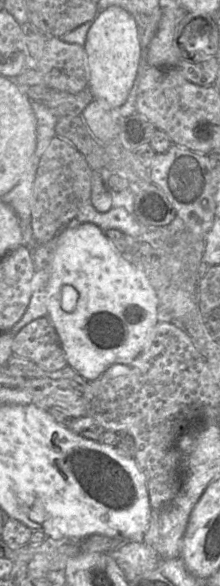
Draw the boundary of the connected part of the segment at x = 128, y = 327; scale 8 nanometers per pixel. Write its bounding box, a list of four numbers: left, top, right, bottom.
[46,223,159,381]

